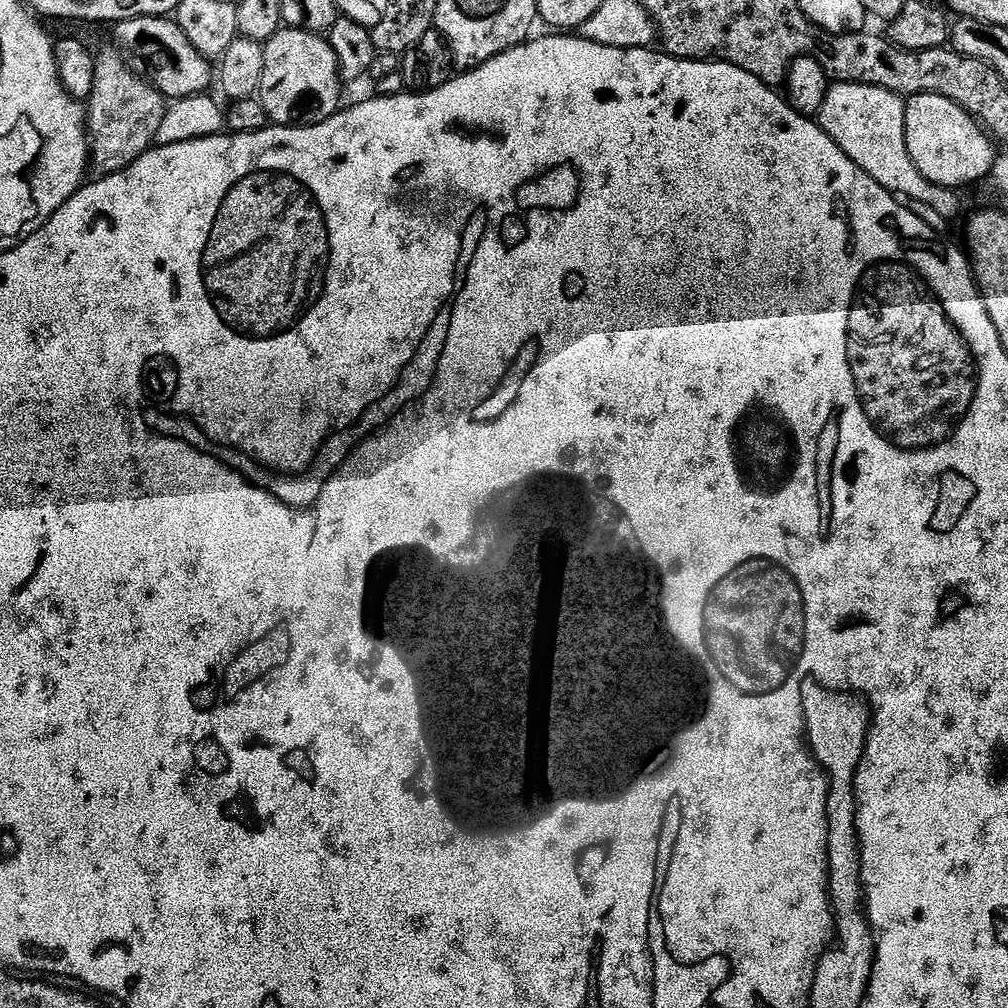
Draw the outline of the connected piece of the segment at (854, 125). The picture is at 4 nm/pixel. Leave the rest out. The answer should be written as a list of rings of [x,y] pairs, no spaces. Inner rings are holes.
[[[833,83],[820,107],[818,123],[824,133],[886,191],[905,201],[917,200],[944,220],[956,220],[964,212],[964,200],[960,197],[963,195],[957,189],[931,184],[916,169],[906,150],[905,103],[905,97],[878,86]]]

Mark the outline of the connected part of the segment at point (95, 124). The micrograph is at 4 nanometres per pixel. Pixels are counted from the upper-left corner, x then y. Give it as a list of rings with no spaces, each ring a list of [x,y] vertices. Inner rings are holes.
[[[109,46],[105,52],[97,51],[95,53],[96,65],[94,66],[94,90],[90,94],[90,98],[86,102],[86,127],[90,137],[90,164],[93,169],[97,168],[97,173],[104,176],[113,176],[115,172],[121,172],[123,168],[129,168],[136,157],[147,152],[149,148],[156,144],[156,135],[158,134],[158,126],[162,126],[162,118],[164,117],[164,109],[166,107],[166,98],[156,88],[152,87],[147,79],[144,80],[136,72],[131,72],[128,69],[129,61],[115,47]]]

